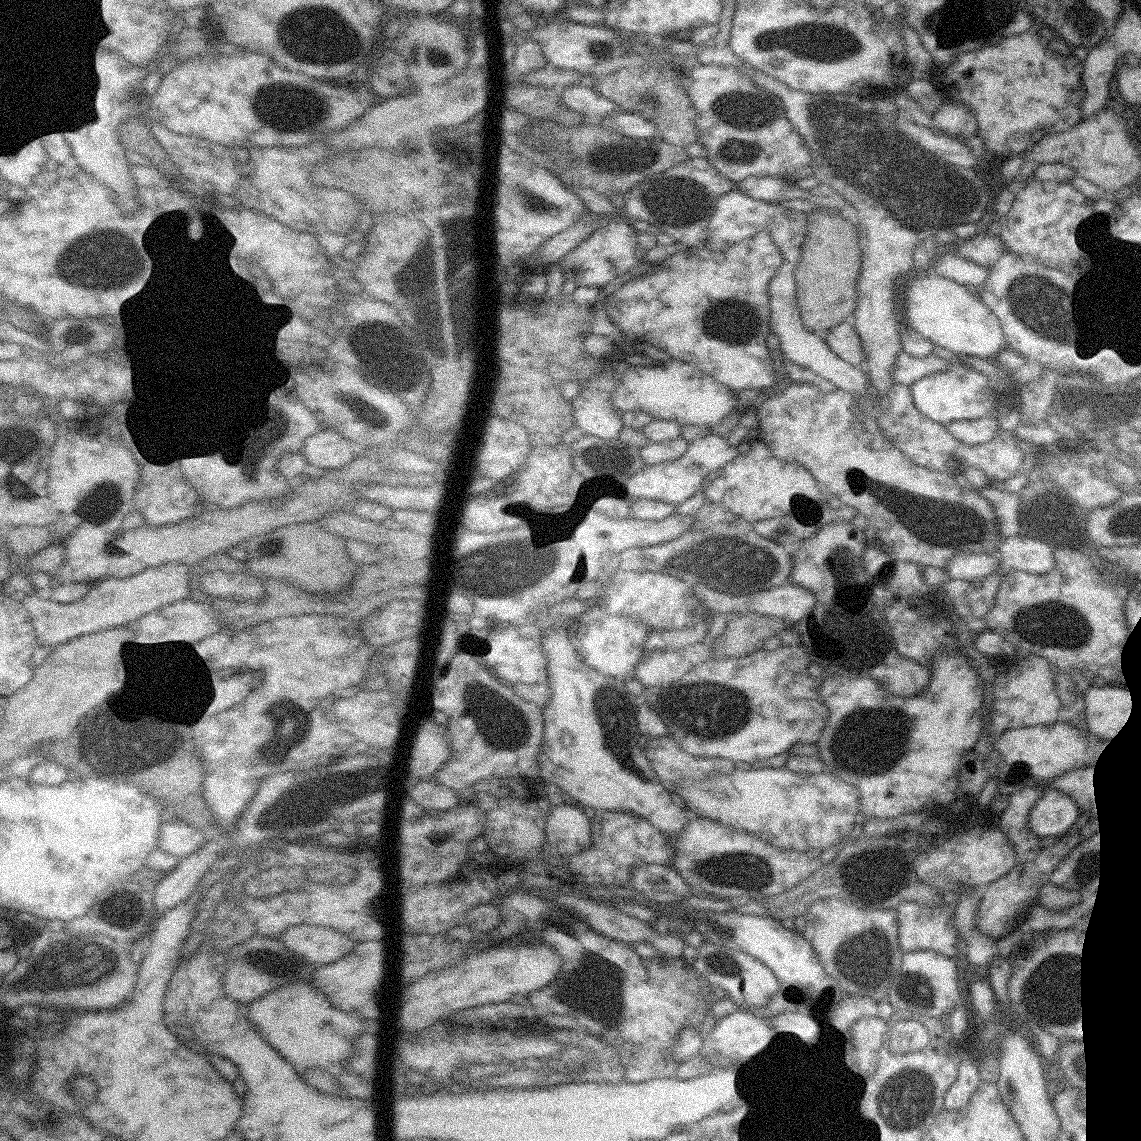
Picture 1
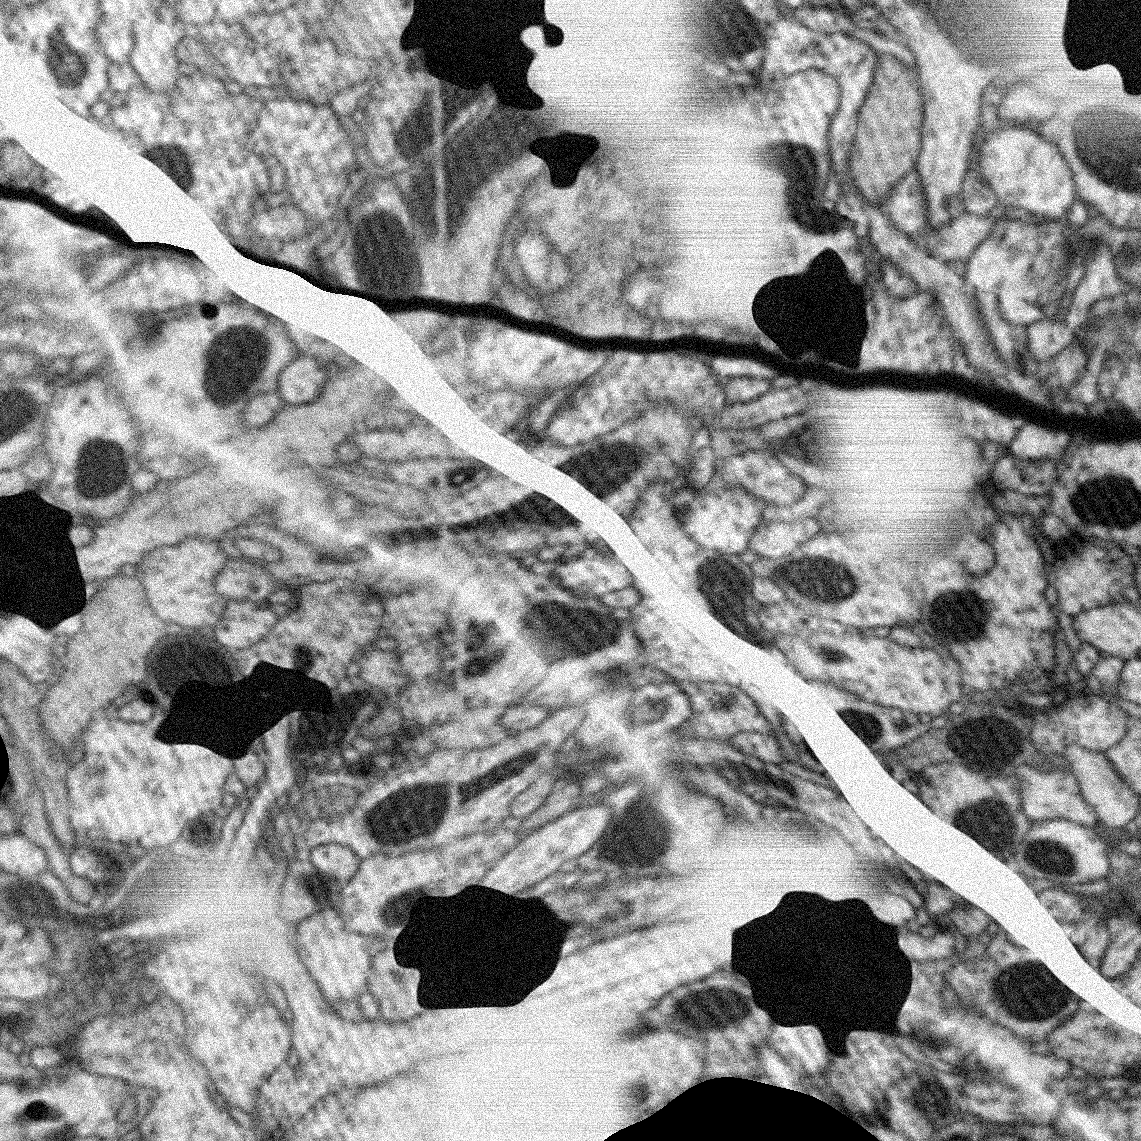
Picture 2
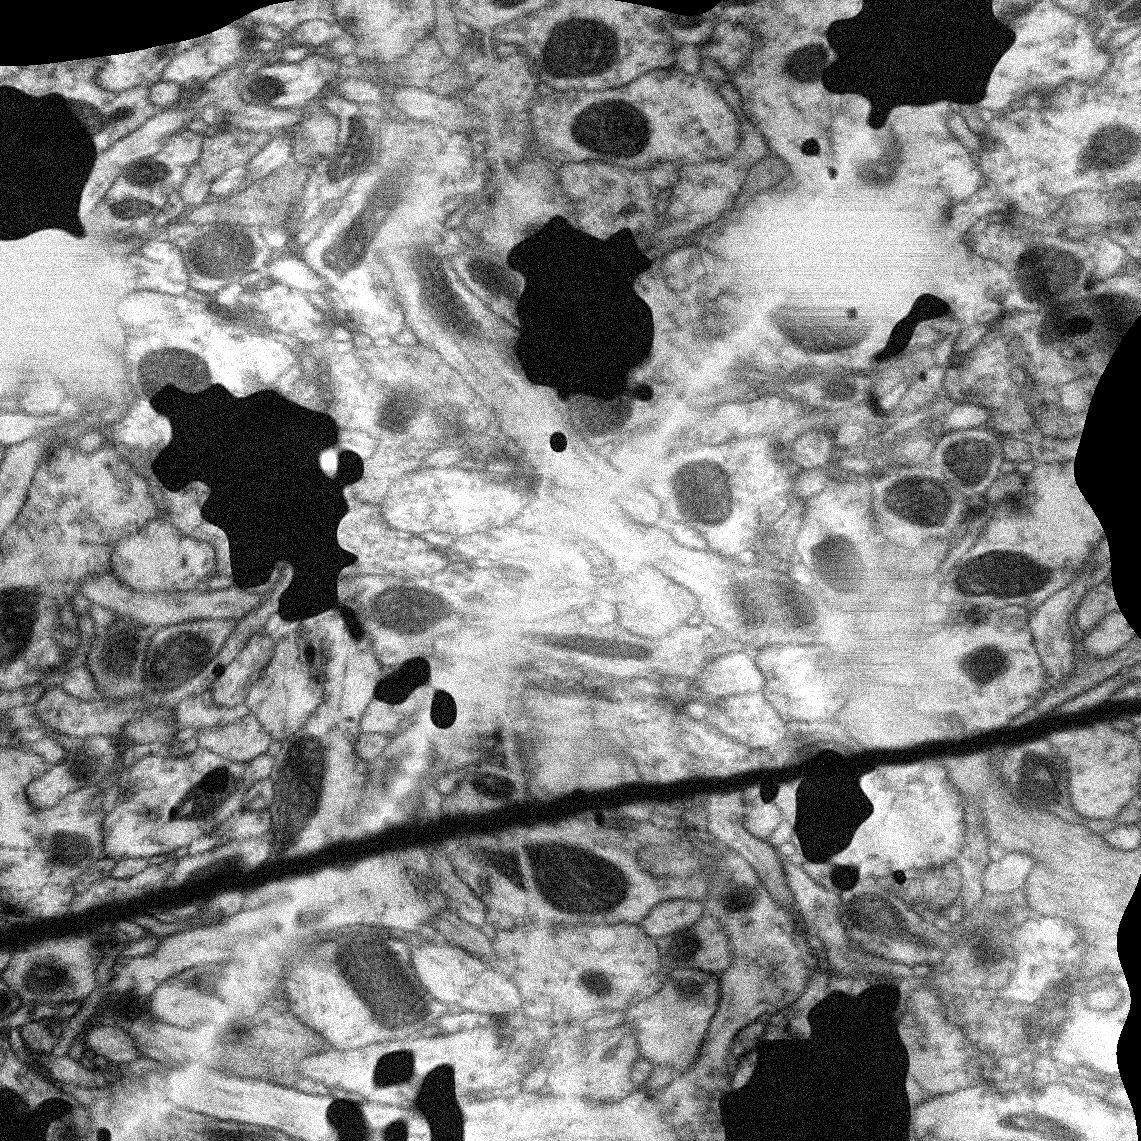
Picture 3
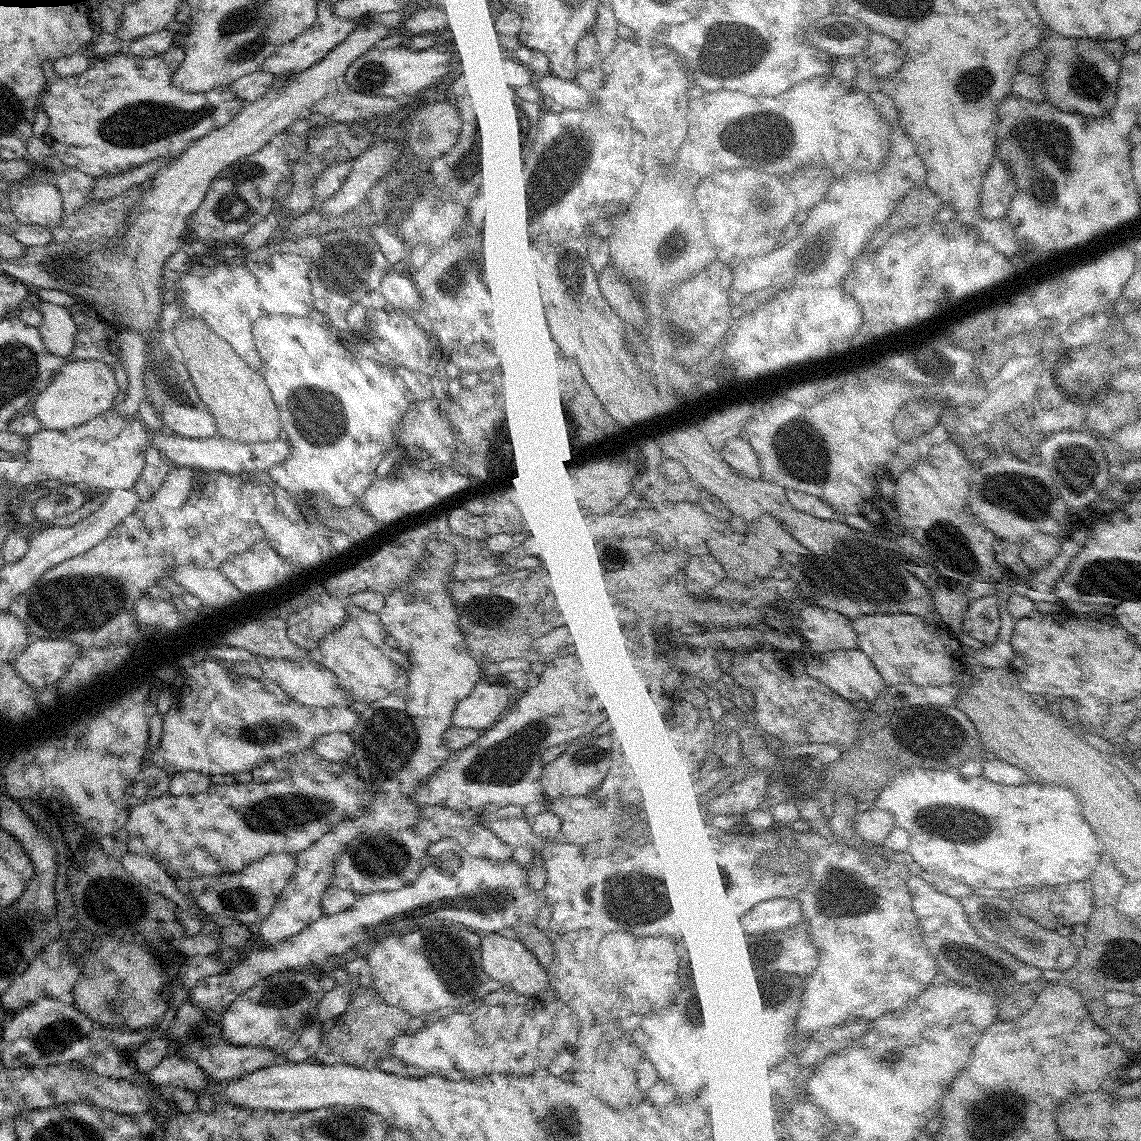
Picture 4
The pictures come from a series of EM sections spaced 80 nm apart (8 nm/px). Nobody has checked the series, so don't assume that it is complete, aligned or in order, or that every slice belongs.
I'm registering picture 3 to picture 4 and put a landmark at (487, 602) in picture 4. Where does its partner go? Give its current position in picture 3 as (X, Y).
(403, 596)

